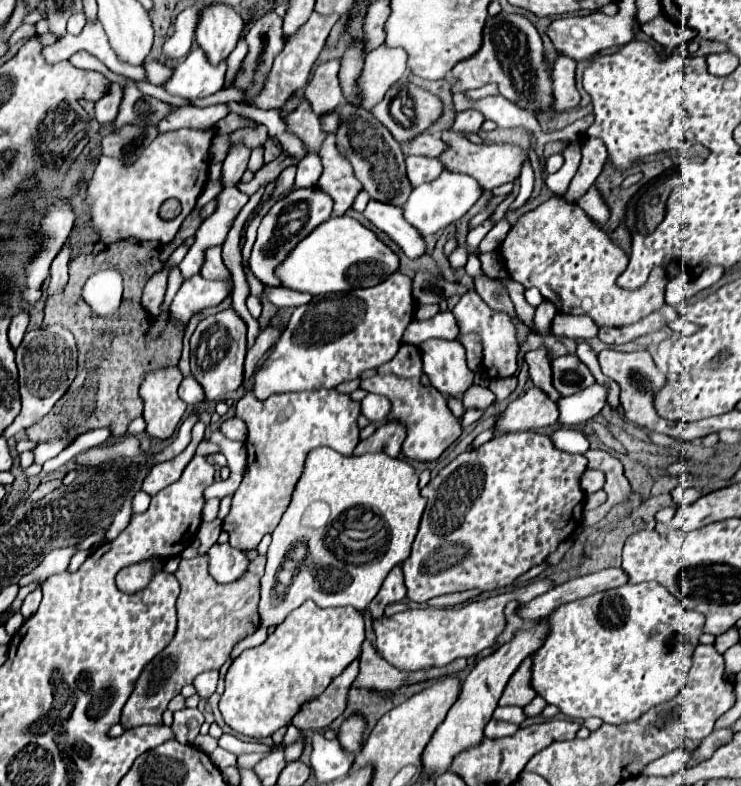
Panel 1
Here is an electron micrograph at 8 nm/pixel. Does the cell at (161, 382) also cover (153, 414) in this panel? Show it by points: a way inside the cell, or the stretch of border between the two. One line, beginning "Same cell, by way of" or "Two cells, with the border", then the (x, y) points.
Same cell, by way of (158, 400)

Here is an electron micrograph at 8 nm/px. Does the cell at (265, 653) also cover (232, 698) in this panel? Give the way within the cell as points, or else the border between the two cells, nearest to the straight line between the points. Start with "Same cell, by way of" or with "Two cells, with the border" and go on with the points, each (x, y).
Same cell, by way of (253, 675)

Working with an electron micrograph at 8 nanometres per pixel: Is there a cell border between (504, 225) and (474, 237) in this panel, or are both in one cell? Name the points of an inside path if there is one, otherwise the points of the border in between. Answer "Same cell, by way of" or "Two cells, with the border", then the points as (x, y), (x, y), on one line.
Two cells, with the border (477, 252), (480, 242), (495, 225)

